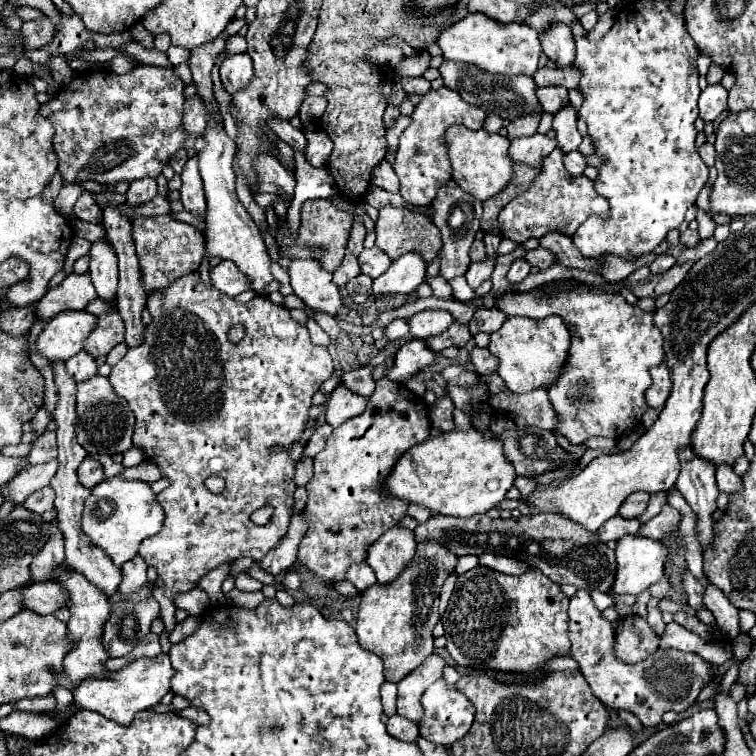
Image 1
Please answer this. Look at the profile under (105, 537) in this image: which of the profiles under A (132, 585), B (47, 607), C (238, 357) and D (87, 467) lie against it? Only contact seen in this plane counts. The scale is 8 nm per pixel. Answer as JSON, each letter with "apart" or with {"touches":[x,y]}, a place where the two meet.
{"A":{"touches":[129,560]},"B":"apart","C":{"touches":[161,526]},"D":{"touches":[98,483]}}

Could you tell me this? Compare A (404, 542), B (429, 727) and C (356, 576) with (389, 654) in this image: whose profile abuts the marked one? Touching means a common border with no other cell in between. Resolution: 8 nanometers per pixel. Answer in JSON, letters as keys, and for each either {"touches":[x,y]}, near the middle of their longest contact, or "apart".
{"A":{"touches":[402,571]},"B":"apart","C":{"touches":[368,587]}}

